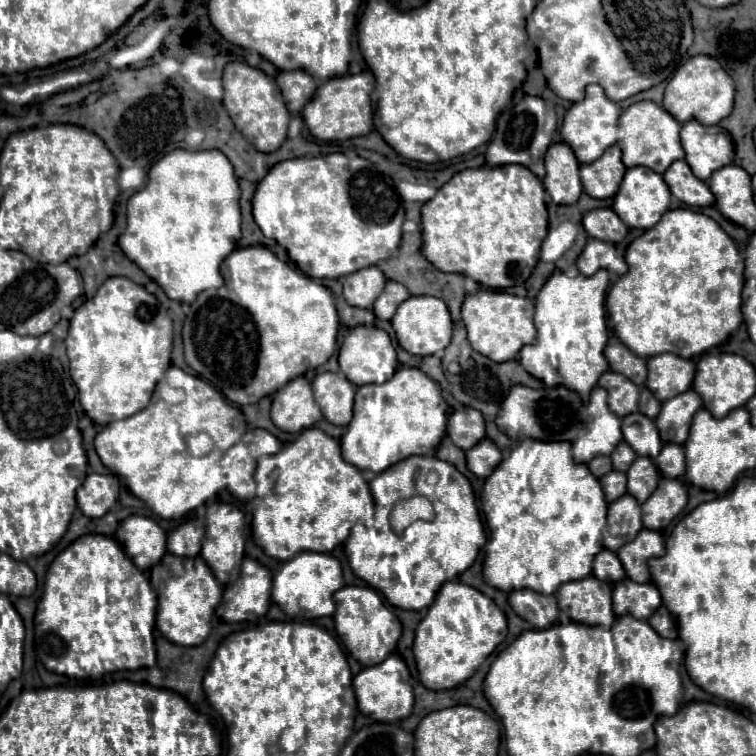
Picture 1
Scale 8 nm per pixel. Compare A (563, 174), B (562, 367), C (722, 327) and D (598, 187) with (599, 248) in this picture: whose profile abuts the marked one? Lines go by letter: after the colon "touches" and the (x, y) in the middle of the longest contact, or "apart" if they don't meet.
A: apart
B: touches (594, 272)
C: touches (626, 263)
D: apart

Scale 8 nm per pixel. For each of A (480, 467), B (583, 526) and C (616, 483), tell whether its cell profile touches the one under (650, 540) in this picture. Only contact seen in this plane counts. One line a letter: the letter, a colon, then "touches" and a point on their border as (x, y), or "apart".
A: apart
B: apart
C: apart

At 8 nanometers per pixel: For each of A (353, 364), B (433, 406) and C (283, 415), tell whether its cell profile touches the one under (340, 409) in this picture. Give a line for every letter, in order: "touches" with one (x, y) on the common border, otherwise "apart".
A: touches (347, 379)
B: touches (352, 407)
C: touches (315, 400)

